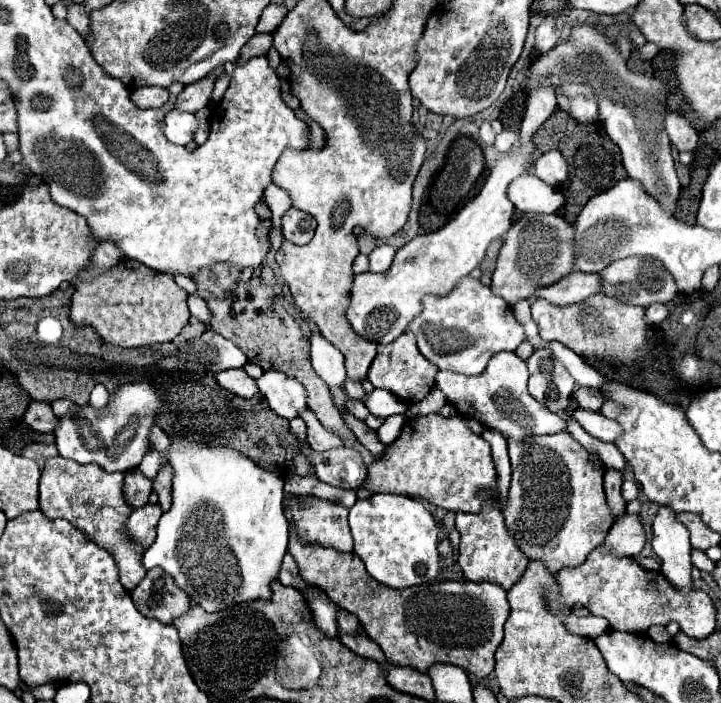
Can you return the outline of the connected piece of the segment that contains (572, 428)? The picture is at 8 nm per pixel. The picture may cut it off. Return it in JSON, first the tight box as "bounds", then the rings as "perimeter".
{"bounds":[567,418,625,472],"perimeter":[[[567,418],[567,432],[569,432],[587,452],[595,454],[605,466],[623,472],[623,468],[625,468],[625,458],[623,458],[623,454],[617,450],[615,444],[605,444],[605,442],[601,442],[601,440],[595,440],[593,436],[587,436],[587,432],[583,432],[583,428],[579,426],[579,422],[573,420],[573,418]]]}

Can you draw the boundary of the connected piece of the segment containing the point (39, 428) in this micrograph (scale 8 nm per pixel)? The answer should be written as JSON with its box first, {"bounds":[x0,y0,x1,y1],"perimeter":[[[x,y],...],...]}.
{"bounds":[23,400,57,432],"perimeter":[[[33,400],[33,402],[27,406],[27,412],[25,412],[25,416],[23,416],[23,422],[25,422],[31,430],[35,430],[35,432],[53,432],[55,424],[57,424],[57,416],[53,414],[49,402]]]}

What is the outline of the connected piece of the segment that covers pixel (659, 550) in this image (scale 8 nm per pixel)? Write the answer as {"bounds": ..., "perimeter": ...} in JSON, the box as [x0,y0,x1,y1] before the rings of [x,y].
{"bounds":[653,506,693,596],"perimeter":[[[661,506],[653,520],[653,550],[661,558],[663,576],[685,596],[693,590],[691,578],[691,544],[689,532],[679,524],[671,506]]]}

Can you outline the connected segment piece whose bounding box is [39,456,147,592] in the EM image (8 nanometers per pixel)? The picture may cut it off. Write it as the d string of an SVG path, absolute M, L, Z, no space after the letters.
M61 456L47 458L39 478L39 508L49 518L69 520L97 546L105 548L119 566L119 576L125 590L131 592L145 578L147 570L141 564L143 548L125 532L125 520L133 508L123 498L123 472L109 474L99 468L99 464L77 464Z

